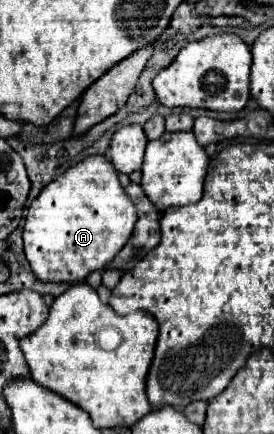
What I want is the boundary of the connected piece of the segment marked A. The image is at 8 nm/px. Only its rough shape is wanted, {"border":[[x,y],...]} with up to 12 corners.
{"border":[[101,154],[29,206],[41,282],[83,282],[129,240],[137,208]]}

